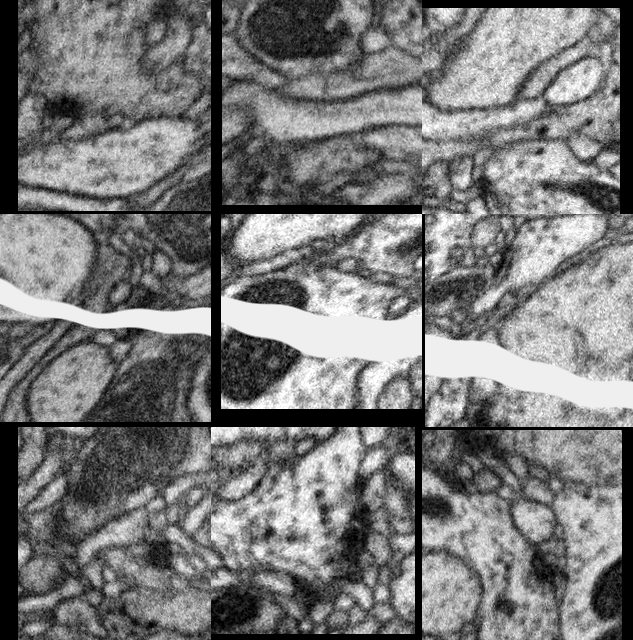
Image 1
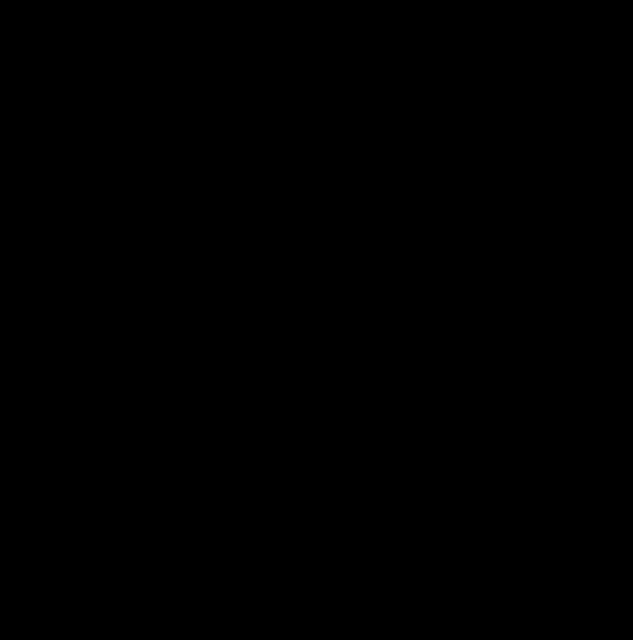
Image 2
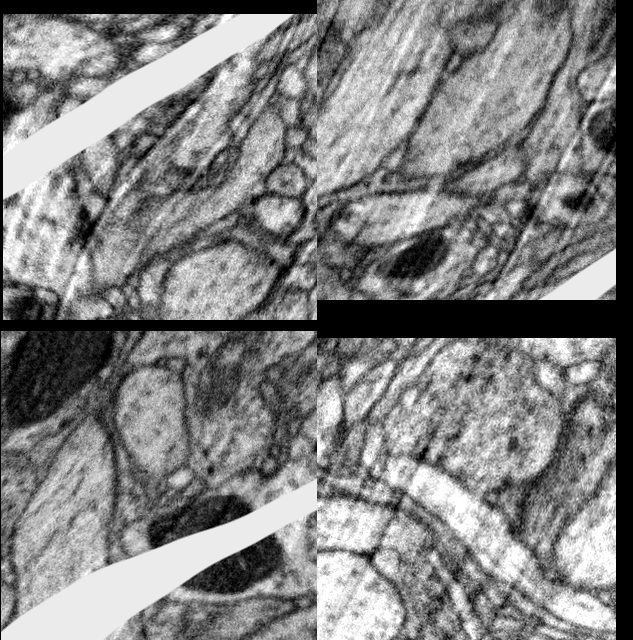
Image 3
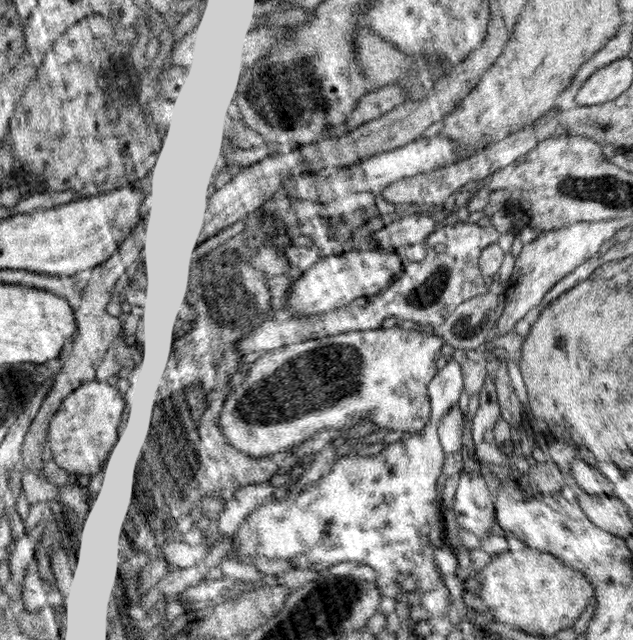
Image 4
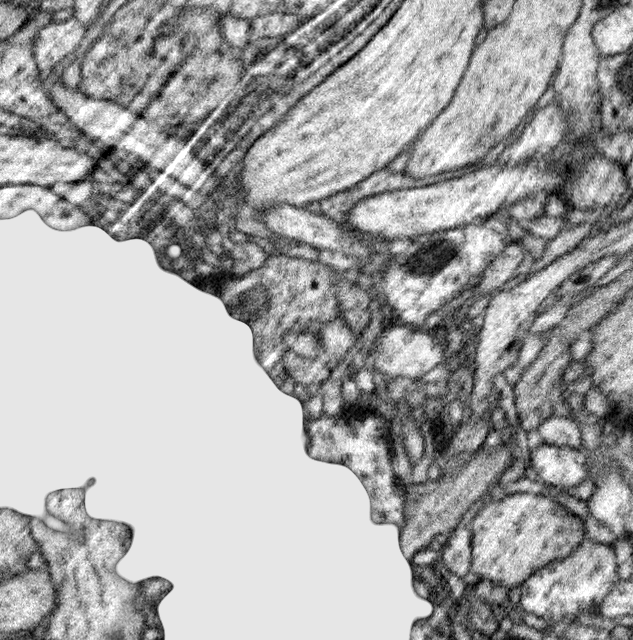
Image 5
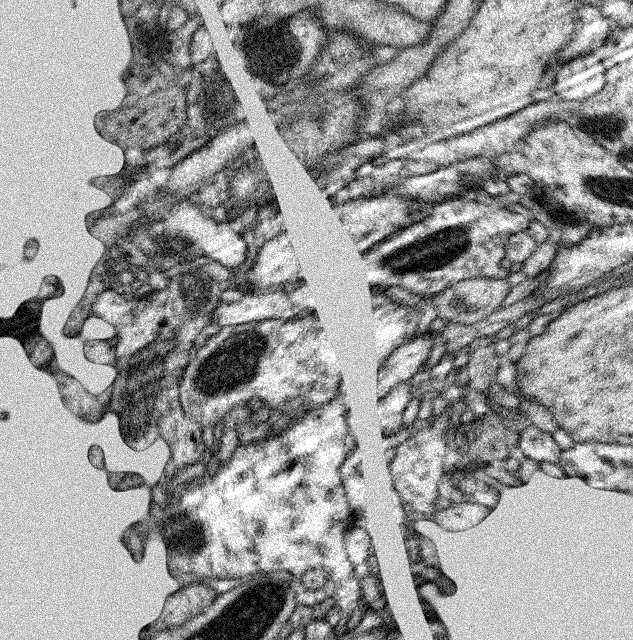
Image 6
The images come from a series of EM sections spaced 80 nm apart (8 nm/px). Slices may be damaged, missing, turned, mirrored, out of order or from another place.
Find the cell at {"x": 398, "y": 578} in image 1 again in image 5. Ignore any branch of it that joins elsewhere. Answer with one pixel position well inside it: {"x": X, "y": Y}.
{"x": 512, "y": 538}

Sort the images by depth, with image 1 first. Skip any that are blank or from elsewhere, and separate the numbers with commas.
1, 4, 6, 3, 5

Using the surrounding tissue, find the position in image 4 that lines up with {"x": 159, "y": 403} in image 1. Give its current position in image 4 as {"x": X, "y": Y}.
{"x": 182, "y": 435}

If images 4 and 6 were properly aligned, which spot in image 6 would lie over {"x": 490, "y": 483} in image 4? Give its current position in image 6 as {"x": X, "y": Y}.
{"x": 436, "y": 451}

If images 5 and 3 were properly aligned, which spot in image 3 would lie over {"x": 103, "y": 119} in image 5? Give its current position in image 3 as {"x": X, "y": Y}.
{"x": 411, "y": 475}

